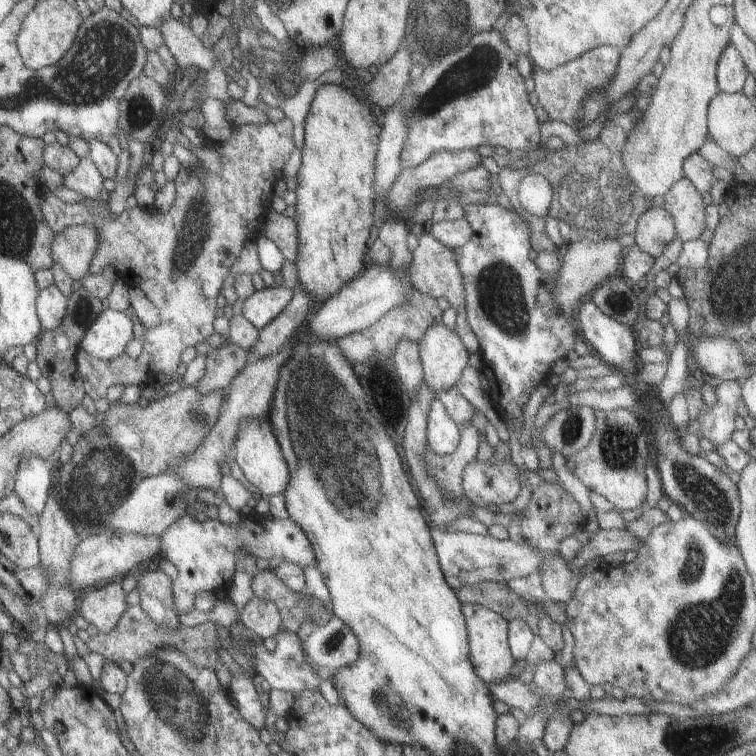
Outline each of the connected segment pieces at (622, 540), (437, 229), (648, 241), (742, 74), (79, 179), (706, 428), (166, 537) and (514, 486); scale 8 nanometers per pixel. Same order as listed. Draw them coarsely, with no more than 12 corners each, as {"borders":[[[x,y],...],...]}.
{"borders":[[[599,529],[567,563],[582,568],[598,556],[636,551],[628,529]],[[430,221],[428,231],[452,250],[464,246],[473,235],[470,223]],[[665,208],[638,219],[637,245],[658,259],[676,236]],[[728,43],[717,66],[719,91],[740,92],[748,70]],[[91,156],[64,177],[67,188],[94,200],[106,177]],[[741,384],[715,387],[716,404],[698,415],[698,434],[717,447],[731,440]],[[186,514],[163,534],[181,618],[230,589],[240,555],[315,566],[299,524]],[[510,458],[474,460],[463,470],[465,495],[479,507],[509,504],[521,488]]]}

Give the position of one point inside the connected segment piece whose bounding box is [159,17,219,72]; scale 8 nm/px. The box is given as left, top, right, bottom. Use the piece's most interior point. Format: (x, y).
(189, 50)

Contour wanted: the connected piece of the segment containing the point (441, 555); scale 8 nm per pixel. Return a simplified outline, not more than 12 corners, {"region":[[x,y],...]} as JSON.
{"region":[[430,530],[454,592],[539,570],[541,552],[488,534]]}

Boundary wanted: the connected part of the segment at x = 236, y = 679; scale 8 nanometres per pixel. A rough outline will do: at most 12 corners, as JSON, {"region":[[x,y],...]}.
{"region":[[232,674],[230,688],[244,718],[266,728],[267,708],[256,682]]}

